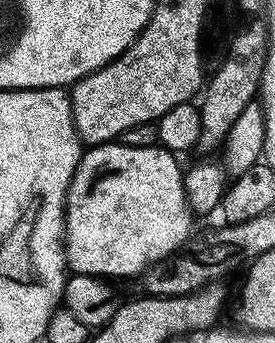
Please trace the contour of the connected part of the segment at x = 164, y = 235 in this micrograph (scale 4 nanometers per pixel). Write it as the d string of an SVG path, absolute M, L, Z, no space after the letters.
M107 143L87 148L78 161L76 171L72 175L72 183L66 192L66 256L68 265L74 273L87 273L93 277L119 279L118 277L134 277L145 274L163 263L169 262L191 240L190 221L192 214L186 201L183 183L183 166L178 166L179 158L169 149L161 147L128 147L121 143Z

